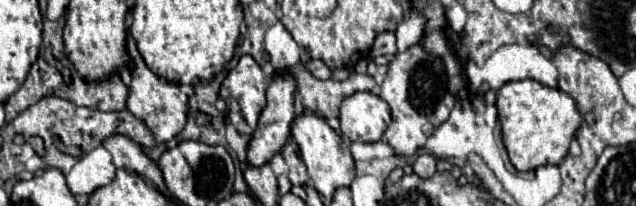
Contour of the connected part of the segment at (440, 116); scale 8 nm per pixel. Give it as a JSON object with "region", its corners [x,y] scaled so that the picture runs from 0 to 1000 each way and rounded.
{"region":[[[649,218],[640,248],[624,257],[621,286],[612,306],[608,383],[599,413],[596,471],[615,519],[618,587],[605,636],[605,684],[618,714],[621,752],[653,752],[671,684],[665,607],[678,597],[681,617],[690,617],[706,578],[706,549],[715,519],[715,481],[700,422],[703,364],[697,335],[697,296],[675,267],[662,218]]]}

